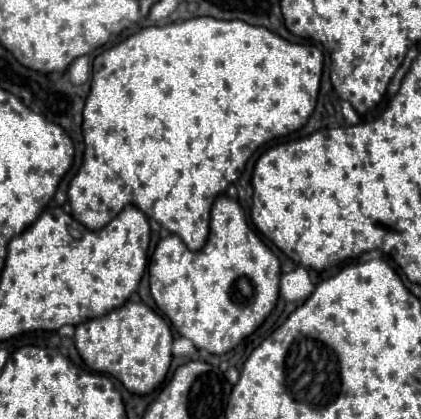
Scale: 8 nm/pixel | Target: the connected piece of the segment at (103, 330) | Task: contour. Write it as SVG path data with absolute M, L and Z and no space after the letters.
M127 302L103 318L93 318L75 328L75 346L83 362L95 372L107 372L129 392L145 396L157 390L171 366L173 336L169 324L143 302Z

